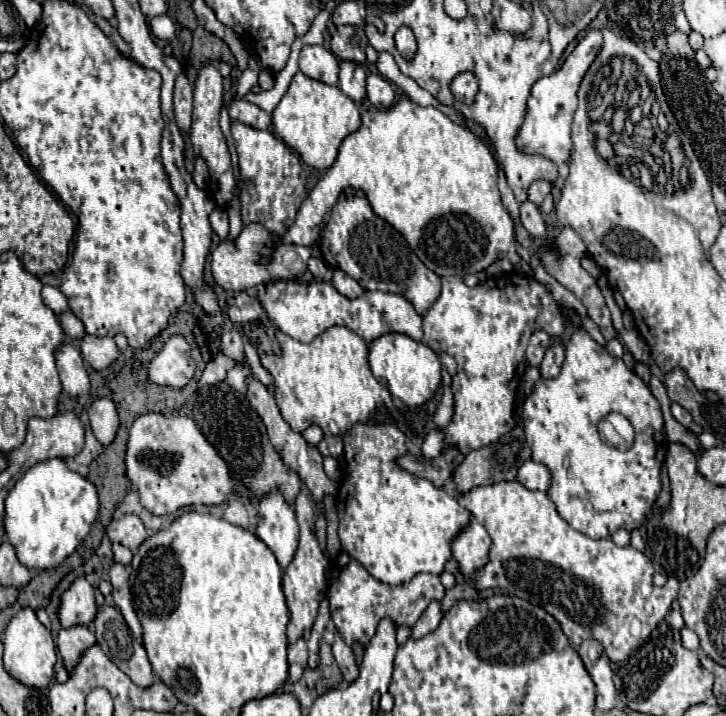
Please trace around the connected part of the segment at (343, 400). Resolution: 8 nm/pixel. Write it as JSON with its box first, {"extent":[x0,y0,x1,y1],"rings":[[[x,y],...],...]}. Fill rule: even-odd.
{"extent":[260,326,394,436],"rings":[[[330,326],[320,336],[316,336],[316,340],[312,340],[310,344],[286,342],[286,334],[282,334],[282,332],[276,332],[276,338],[282,346],[282,356],[270,360],[270,356],[264,354],[264,356],[260,356],[260,362],[274,376],[276,402],[278,402],[278,408],[280,408],[284,420],[290,424],[292,430],[300,432],[300,430],[308,428],[310,424],[318,424],[326,436],[328,434],[342,436],[350,426],[354,426],[354,422],[368,422],[374,408],[378,408],[378,406],[394,408],[390,392],[370,372],[368,344],[356,332],[348,330],[346,326]]]}

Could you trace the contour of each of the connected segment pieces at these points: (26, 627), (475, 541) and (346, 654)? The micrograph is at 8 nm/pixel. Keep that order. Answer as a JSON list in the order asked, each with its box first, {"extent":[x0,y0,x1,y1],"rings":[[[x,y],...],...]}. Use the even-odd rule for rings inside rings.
[{"extent":[4,608,56,688],"rings":[[[22,608],[4,630],[4,668],[22,684],[44,688],[52,684],[56,660],[56,644],[50,630],[38,620],[32,608]]]},{"extent":[450,518,490,578],"rings":[[[470,518],[470,522],[452,538],[450,548],[452,556],[458,560],[460,572],[470,578],[472,572],[486,562],[490,536],[476,518]]]},{"extent":[332,634,360,684],"rings":[[[336,634],[336,640],[332,644],[332,652],[334,652],[334,658],[338,662],[338,668],[340,668],[342,676],[346,678],[348,684],[352,684],[358,678],[360,672],[358,672],[358,664],[356,664],[356,656],[354,656],[352,648],[344,644],[340,634]]]}]

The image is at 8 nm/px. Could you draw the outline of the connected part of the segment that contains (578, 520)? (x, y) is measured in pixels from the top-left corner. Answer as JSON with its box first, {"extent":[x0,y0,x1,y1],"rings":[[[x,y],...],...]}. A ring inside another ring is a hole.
{"extent":[522,330,668,538],"rings":[[[578,330],[570,336],[560,374],[556,378],[540,378],[534,384],[532,394],[524,400],[522,406],[522,422],[526,442],[532,448],[532,460],[542,462],[552,472],[552,486],[548,496],[556,504],[558,514],[574,530],[592,538],[608,538],[616,528],[632,530],[642,524],[646,512],[652,508],[652,502],[660,492],[660,468],[668,450],[660,404],[650,392],[648,384],[622,360],[610,356],[604,346],[596,344],[586,334],[586,330]],[[610,412],[618,412],[630,420],[636,434],[632,448],[618,450],[600,440],[596,426]]]}

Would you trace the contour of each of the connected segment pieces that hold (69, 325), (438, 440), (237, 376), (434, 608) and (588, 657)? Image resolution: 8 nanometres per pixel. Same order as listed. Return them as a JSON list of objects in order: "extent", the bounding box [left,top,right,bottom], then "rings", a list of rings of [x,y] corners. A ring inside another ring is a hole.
[{"extent":[56,310,86,340],"rings":[[[70,310],[56,314],[56,318],[60,320],[60,326],[64,328],[64,334],[66,334],[66,336],[70,336],[70,338],[78,338],[78,340],[80,340],[80,338],[86,334],[84,324],[82,324]]]},{"extent":[422,430,442,458],"rings":[[[432,430],[422,444],[422,454],[426,458],[436,458],[442,452],[442,432],[440,430]]]},{"extent":[226,364,250,392],"rings":[[[244,364],[244,366],[234,366],[234,368],[230,368],[228,370],[228,374],[226,374],[226,382],[234,388],[234,390],[238,390],[238,392],[246,392],[246,376],[250,376],[250,366],[248,364]]]},{"extent":[412,600,442,638],"rings":[[[432,600],[428,604],[428,608],[422,612],[422,616],[418,618],[418,622],[412,628],[412,638],[422,638],[426,636],[430,630],[434,630],[438,626],[438,622],[442,620],[442,606],[438,600]]]},{"extent":[576,638,602,668],"rings":[[[588,638],[588,640],[584,640],[584,642],[576,648],[576,652],[578,652],[578,656],[582,658],[582,662],[586,664],[586,668],[590,668],[590,666],[600,658],[600,654],[602,654],[602,644],[600,644],[598,640],[594,640],[594,638]]]}]

